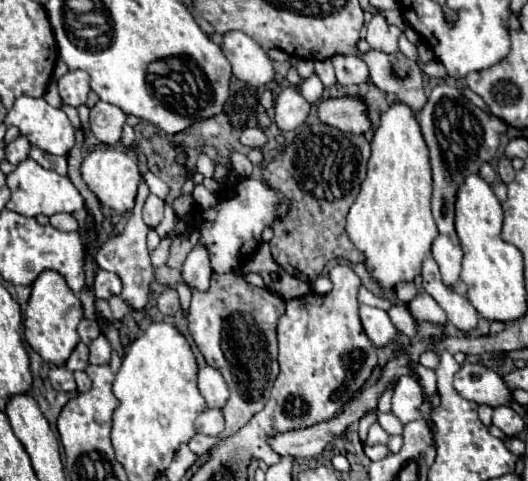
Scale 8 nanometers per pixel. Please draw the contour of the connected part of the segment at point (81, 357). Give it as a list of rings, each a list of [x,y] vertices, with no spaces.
[[[78,342],[78,346],[70,354],[70,358],[68,358],[64,368],[74,372],[74,370],[86,370],[86,366],[88,366],[88,346],[84,342]]]

